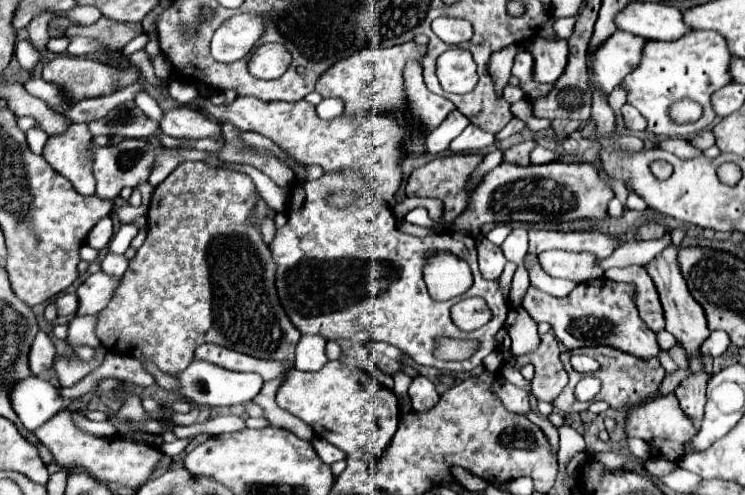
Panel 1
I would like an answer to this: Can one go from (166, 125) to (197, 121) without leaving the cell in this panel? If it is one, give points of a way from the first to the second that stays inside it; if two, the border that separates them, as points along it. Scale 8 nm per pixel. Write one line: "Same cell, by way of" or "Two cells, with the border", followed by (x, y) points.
Same cell, by way of (183, 130)

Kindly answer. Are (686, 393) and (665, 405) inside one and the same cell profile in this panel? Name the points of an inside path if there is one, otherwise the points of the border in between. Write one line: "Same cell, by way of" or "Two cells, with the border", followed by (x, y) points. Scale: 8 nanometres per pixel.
Two cells, with the border (674, 393), (677, 397), (677, 400), (679, 401), (679, 406), (681, 407), (681, 410), (683, 410), (683, 412), (693, 421), (693, 424), (697, 428)

